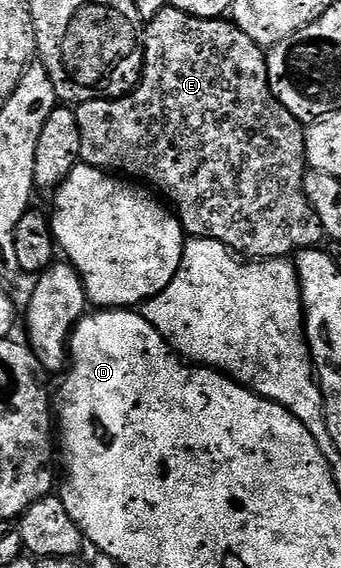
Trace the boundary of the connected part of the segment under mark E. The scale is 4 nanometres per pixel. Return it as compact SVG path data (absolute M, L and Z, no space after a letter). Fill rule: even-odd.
M227 18L187 22L191 24L163 23L151 22L146 25L143 33L143 75L139 85L132 92L120 96L118 100L90 100L74 109L77 126L81 126L80 161L94 168L101 168L108 174L122 174L132 181L142 182L158 190L177 213L184 233L188 237L216 240L240 257L250 258L255 262L282 260L294 257L295 253L304 252L307 248L320 247L324 243L322 240L325 240L323 223L321 218L317 218L303 189L303 179L309 171L305 150L307 133L300 120L293 118L293 114L289 114L289 110L285 110L285 106L281 106L281 102L273 94L267 69L267 52L260 44L253 42L249 34L242 32L234 22Z

